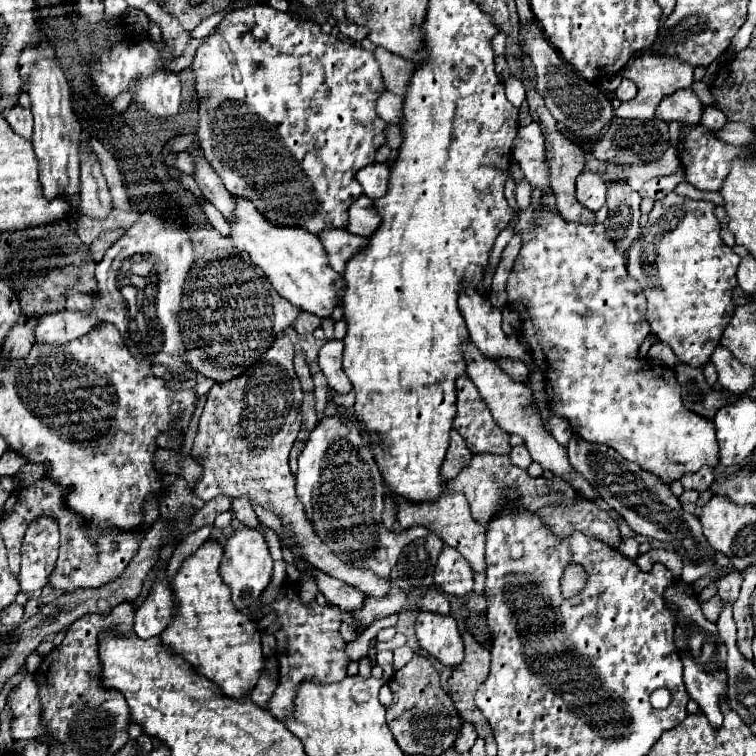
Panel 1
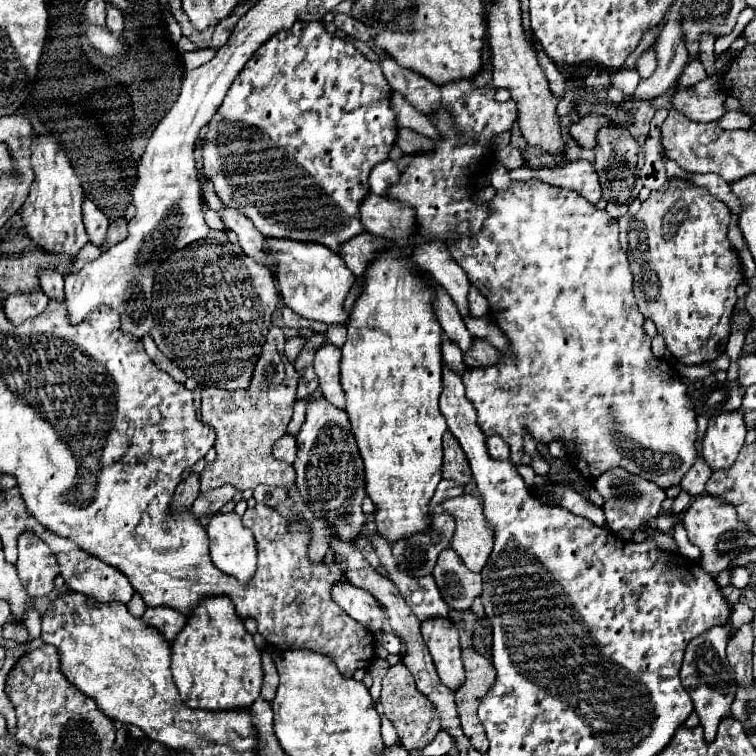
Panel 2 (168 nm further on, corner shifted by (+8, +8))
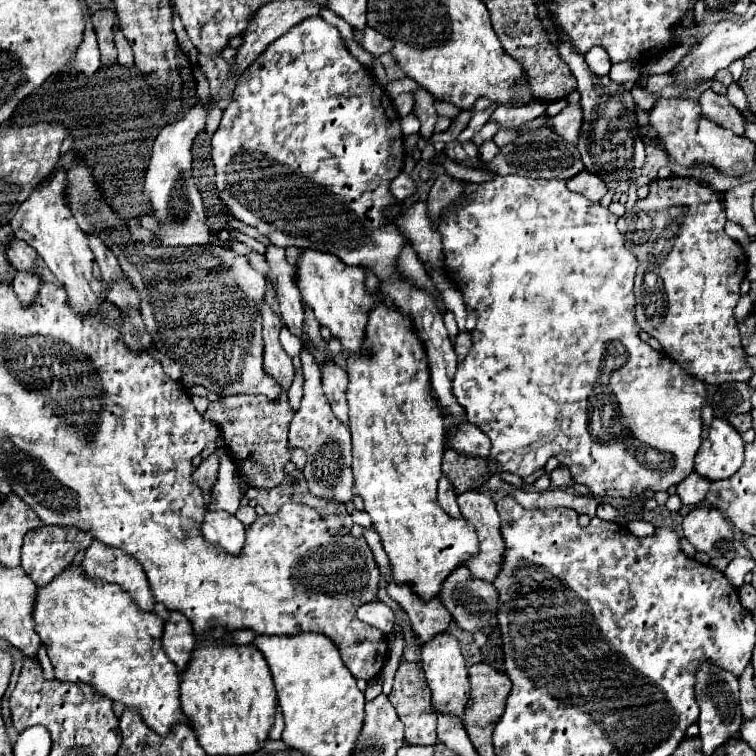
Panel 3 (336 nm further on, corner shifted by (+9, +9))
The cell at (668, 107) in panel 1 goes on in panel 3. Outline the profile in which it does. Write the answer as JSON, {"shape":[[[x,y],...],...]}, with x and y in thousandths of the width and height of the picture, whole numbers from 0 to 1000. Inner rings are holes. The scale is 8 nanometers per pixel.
{"shape":[[[933,119],[927,127],[925,127],[925,140],[927,140],[927,148],[933,156],[943,159],[946,164],[956,167],[956,169],[964,169],[970,172],[972,177],[983,177],[983,164],[985,164],[985,156],[983,151],[962,132],[962,127],[956,124],[948,124],[943,119]]]}

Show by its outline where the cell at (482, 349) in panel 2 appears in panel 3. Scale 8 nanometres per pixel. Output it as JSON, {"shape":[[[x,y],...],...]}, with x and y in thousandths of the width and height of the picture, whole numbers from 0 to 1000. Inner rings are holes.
{"shape":[[[610,437],[607,444],[604,444],[604,450],[602,450],[602,466],[607,471],[607,479],[615,476],[615,471],[623,466],[623,460],[626,460],[626,452],[623,452],[620,439],[618,437]]]}

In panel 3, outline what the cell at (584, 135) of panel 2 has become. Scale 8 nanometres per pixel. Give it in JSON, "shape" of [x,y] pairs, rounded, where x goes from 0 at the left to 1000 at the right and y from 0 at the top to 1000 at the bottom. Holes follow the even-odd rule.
{"shape":[[[750,138],[737,153],[729,156],[734,175],[750,185],[753,190],[766,188],[766,175],[769,175],[769,161],[771,161],[771,146],[769,138]]]}

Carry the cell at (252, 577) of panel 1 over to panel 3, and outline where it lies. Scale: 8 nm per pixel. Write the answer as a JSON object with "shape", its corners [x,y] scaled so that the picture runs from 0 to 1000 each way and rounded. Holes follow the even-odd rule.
{"shape":[[[298,675],[271,677],[266,704],[274,717],[292,722],[303,735],[316,735],[324,717],[324,696]]]}

